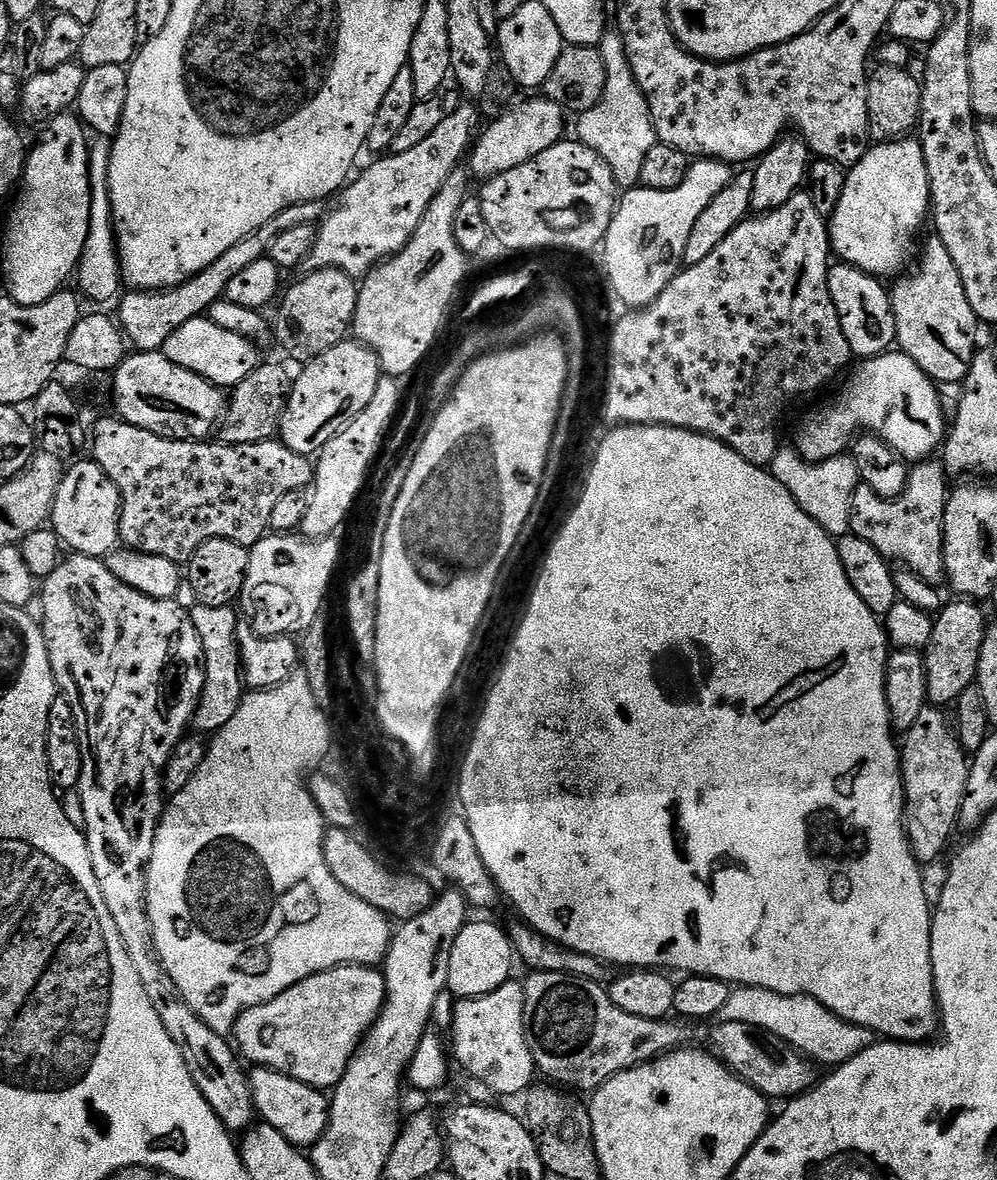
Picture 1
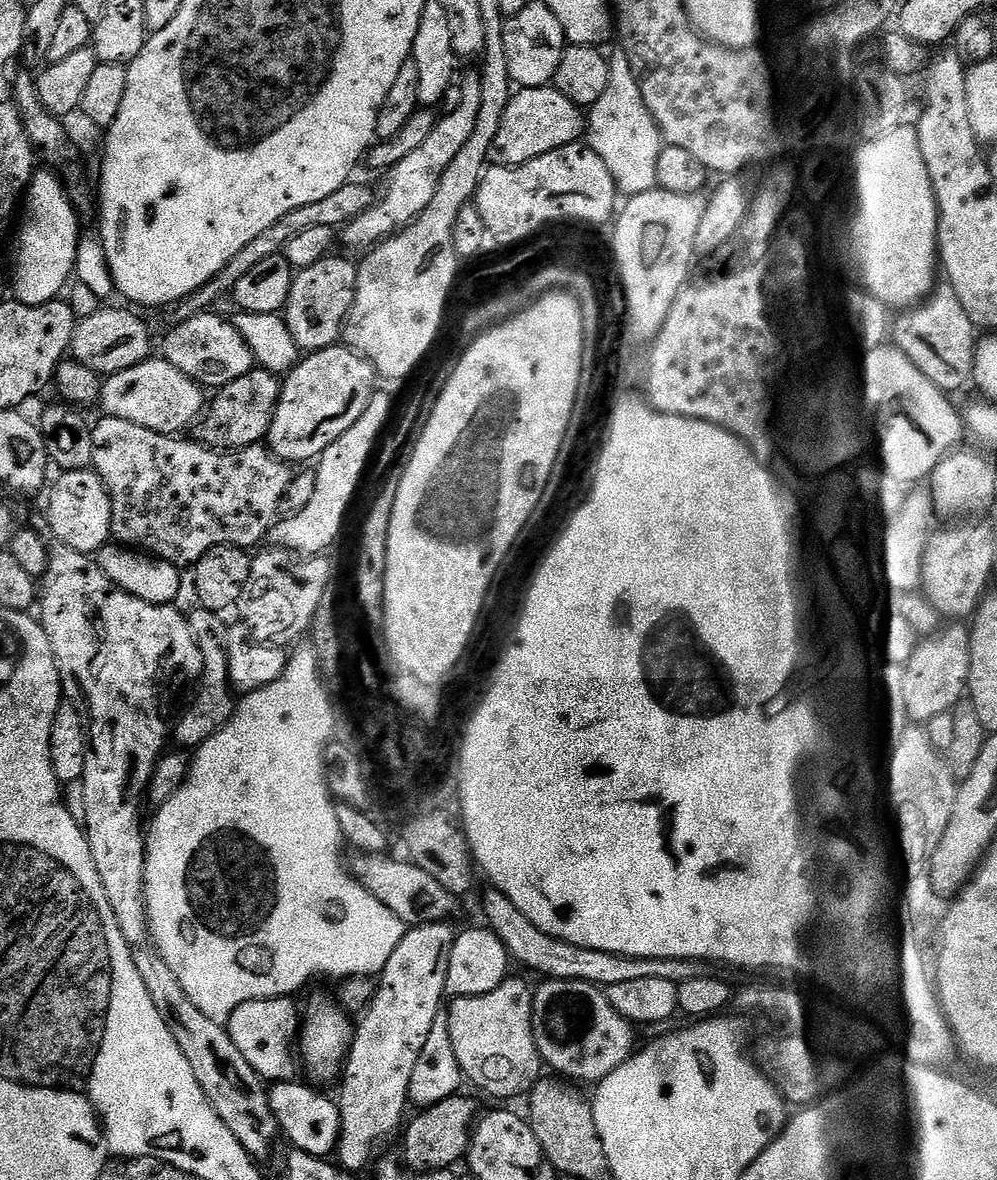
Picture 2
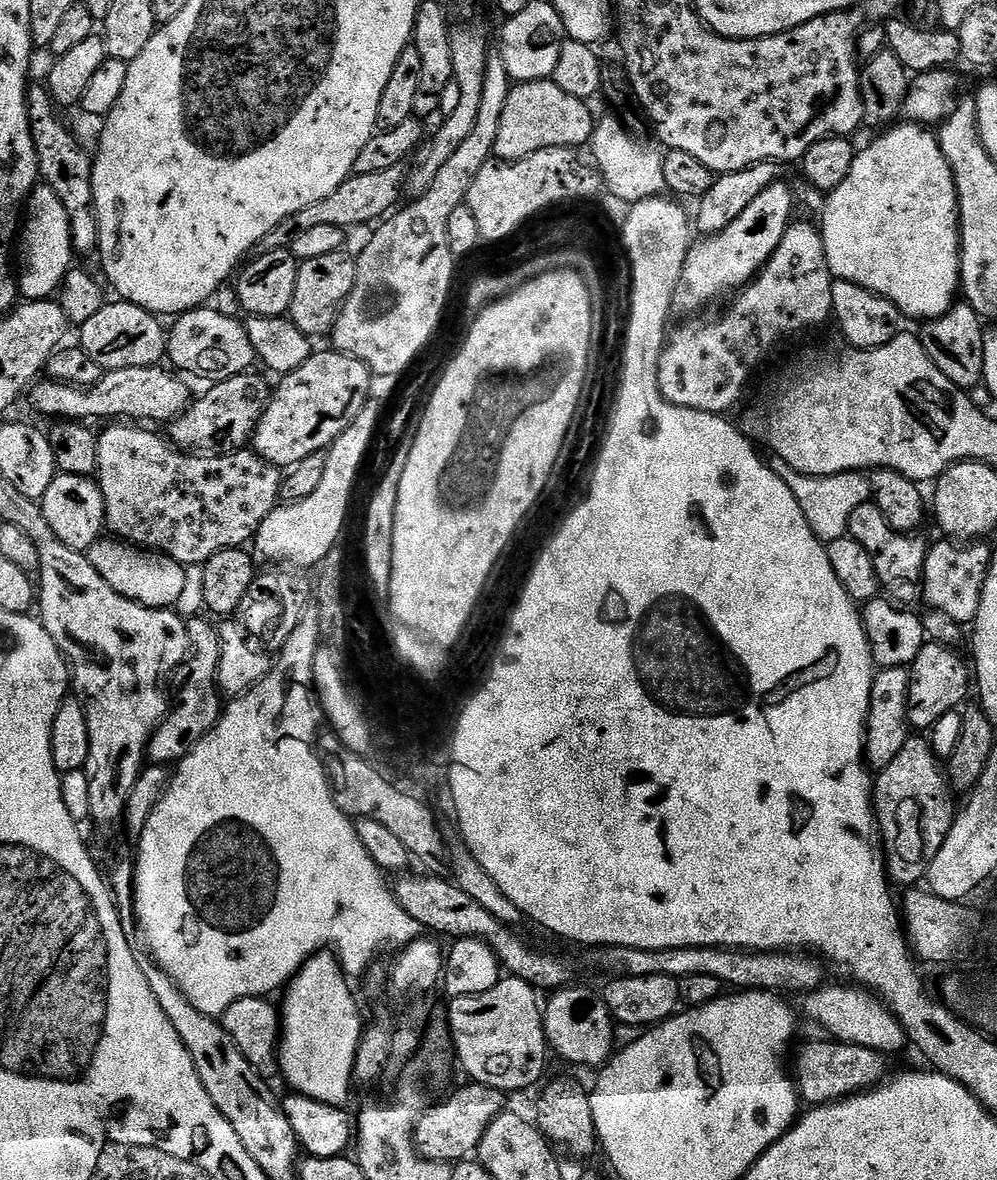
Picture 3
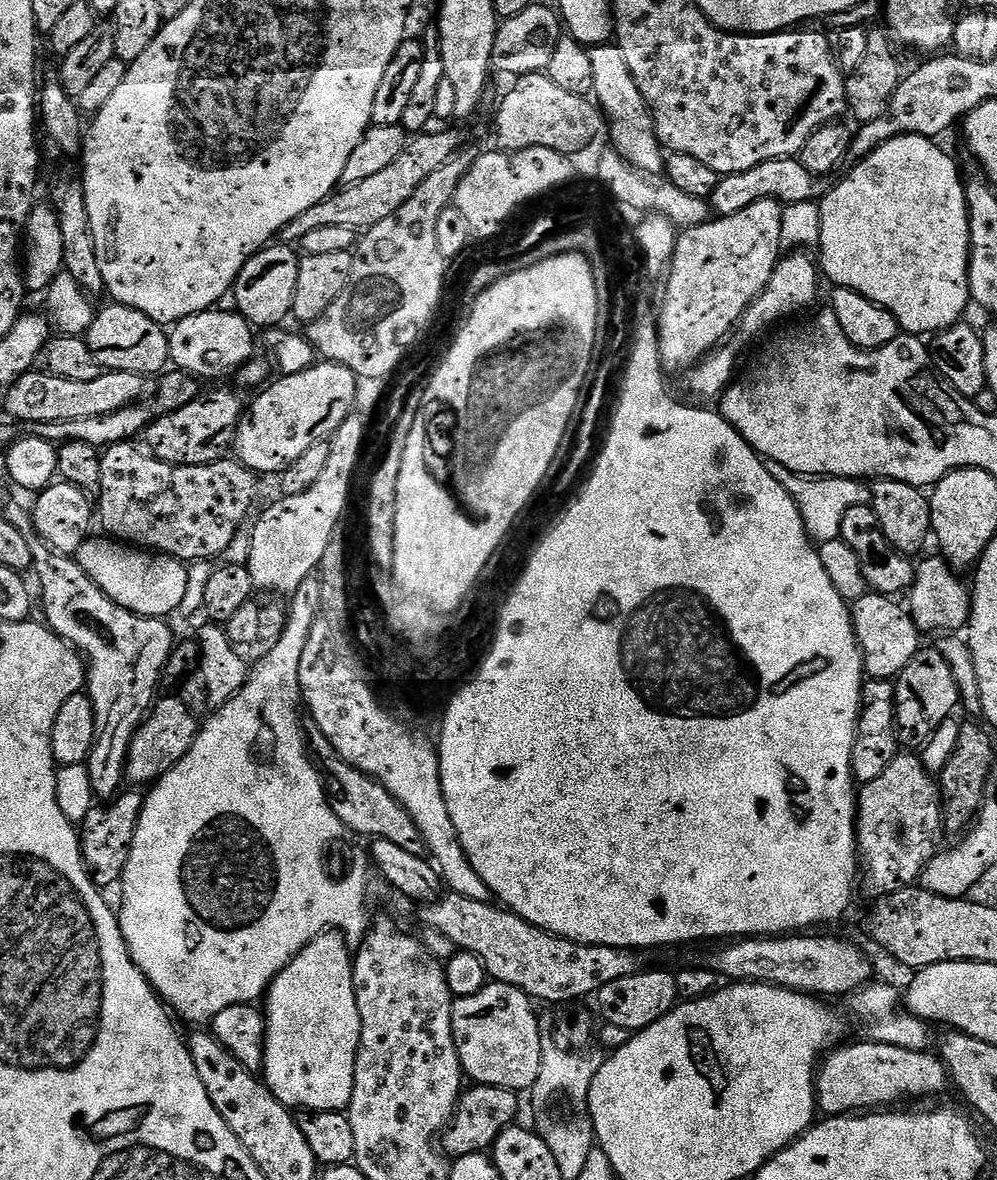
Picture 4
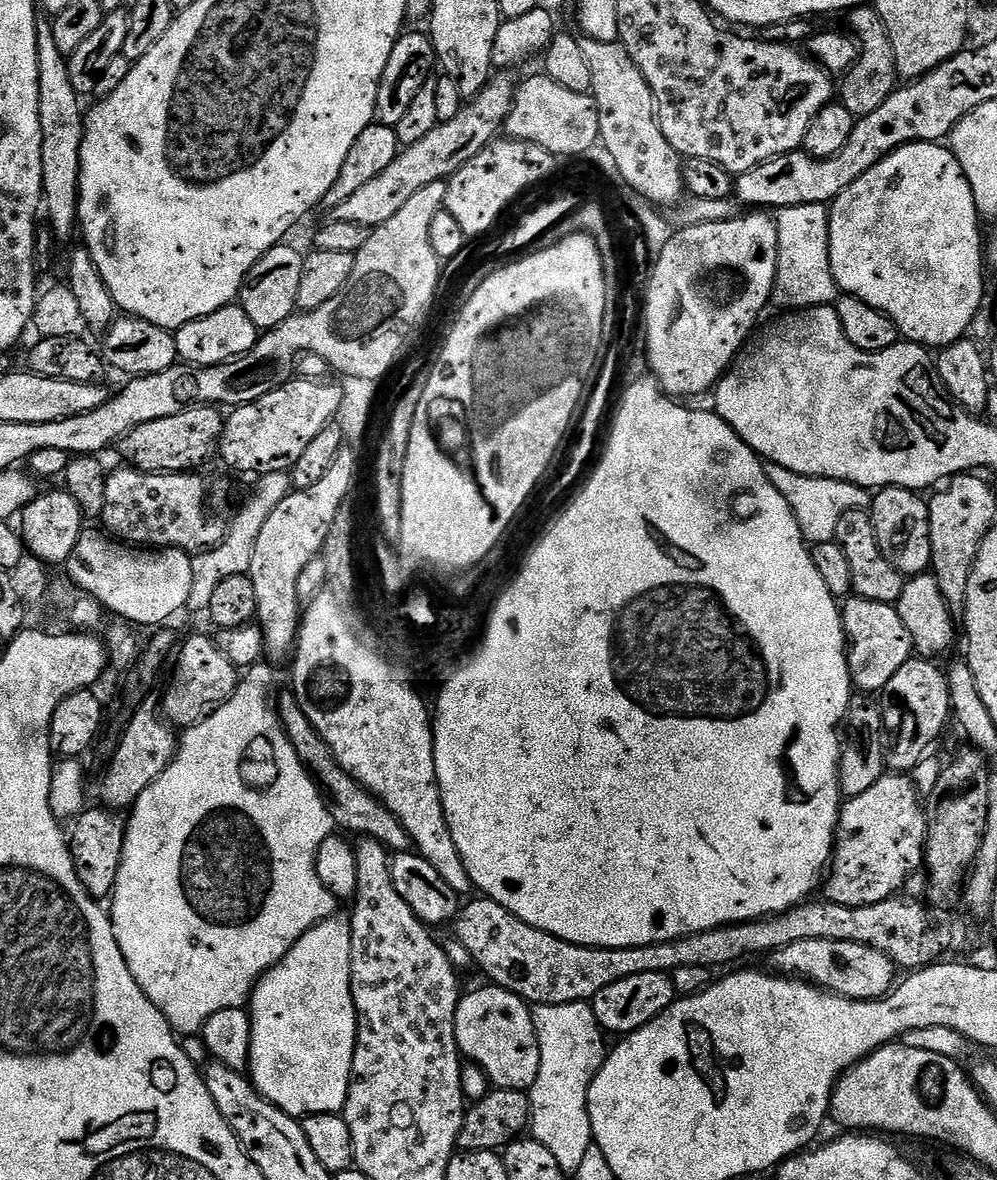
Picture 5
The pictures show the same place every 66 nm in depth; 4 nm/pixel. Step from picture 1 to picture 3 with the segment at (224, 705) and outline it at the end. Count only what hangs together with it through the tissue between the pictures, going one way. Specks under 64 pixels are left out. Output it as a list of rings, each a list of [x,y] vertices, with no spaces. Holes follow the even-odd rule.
[[[196,616],[193,620],[187,621],[188,626],[188,651],[190,659],[187,661],[186,668],[188,672],[188,685],[181,690],[180,693],[175,693],[174,703],[169,707],[168,714],[165,716],[162,723],[154,730],[154,734],[148,743],[147,759],[156,766],[175,766],[189,756],[194,750],[194,746],[198,746],[198,742],[202,742],[202,738],[206,738],[210,734],[210,730],[220,720],[222,711],[222,693],[218,687],[218,673],[222,663],[222,653],[220,651],[221,636],[217,629],[212,628],[213,621],[211,619],[203,620],[202,617]]]

